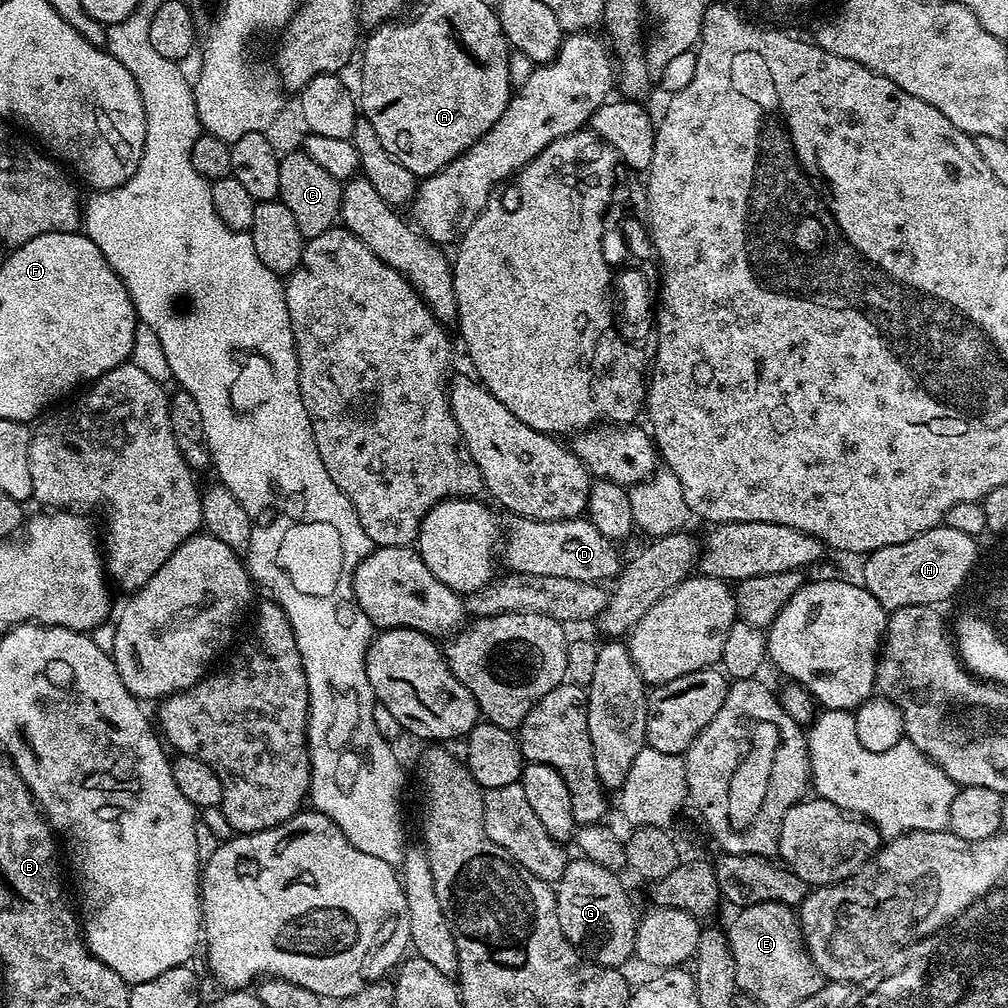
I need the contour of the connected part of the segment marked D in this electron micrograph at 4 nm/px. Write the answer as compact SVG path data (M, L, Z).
M517 516L506 524L506 543L502 548L502 564L512 572L529 572L536 575L553 575L593 582L607 582L616 578L622 569L622 559L616 553L617 545L604 537L587 518L574 520L532 520L530 517Z

